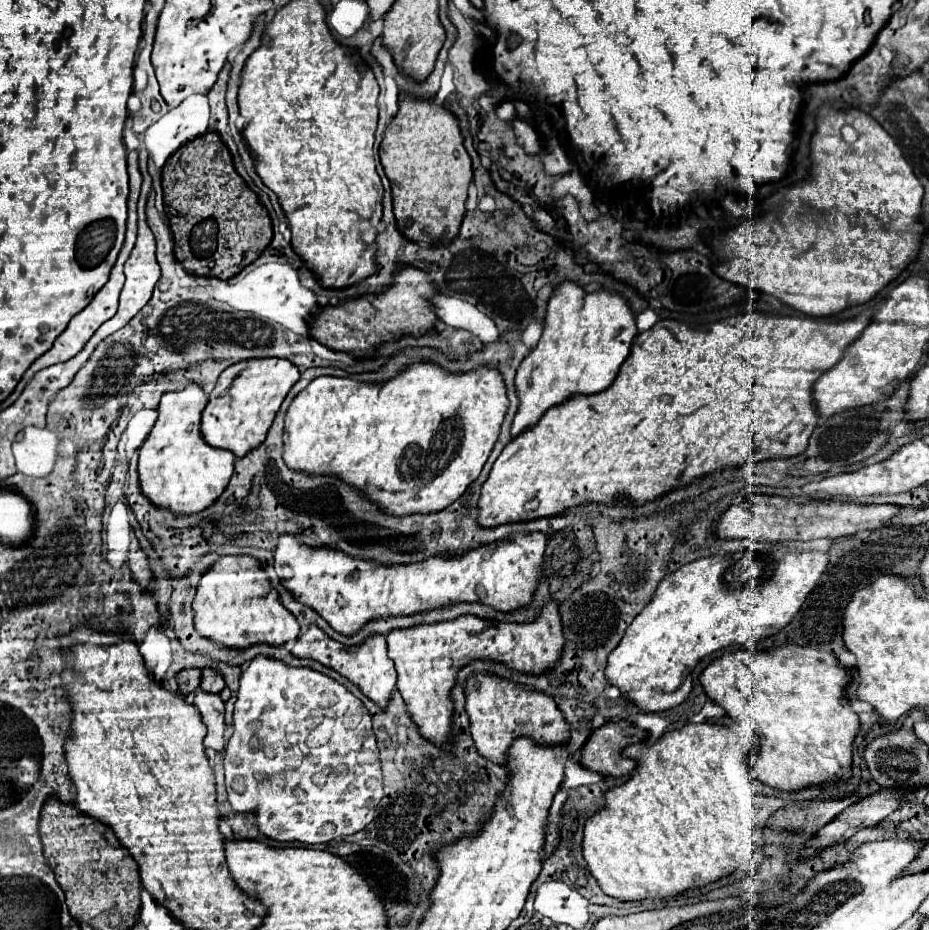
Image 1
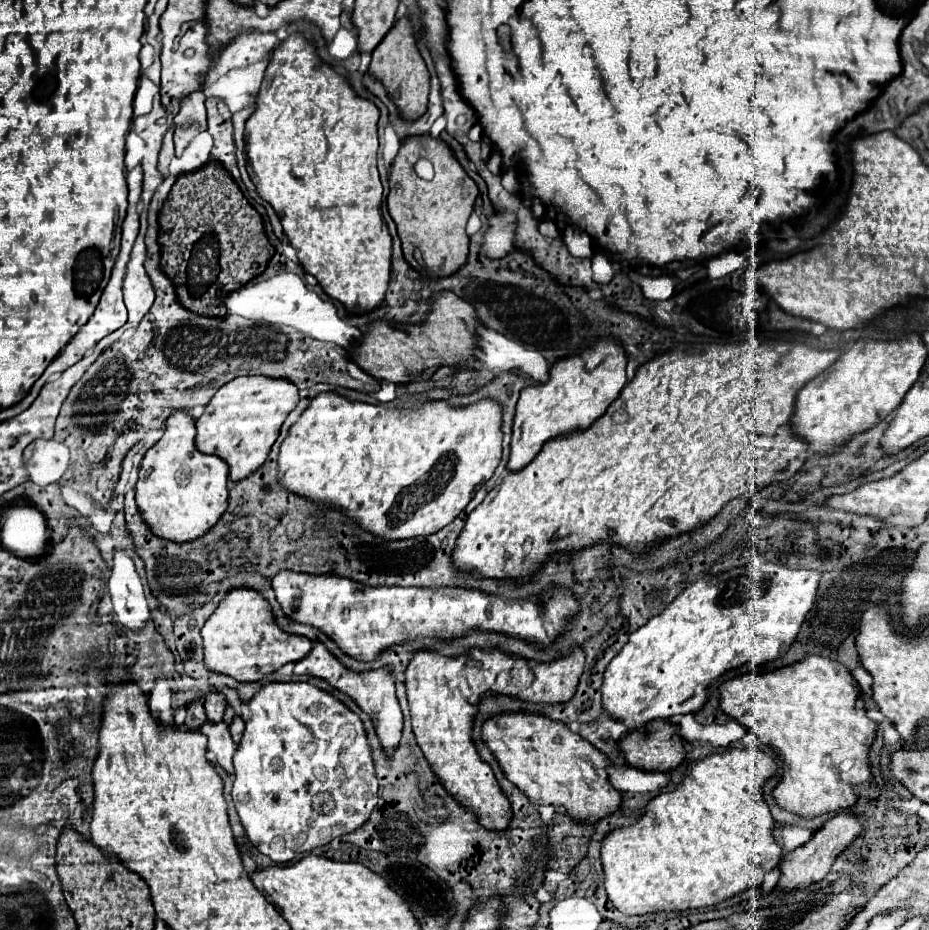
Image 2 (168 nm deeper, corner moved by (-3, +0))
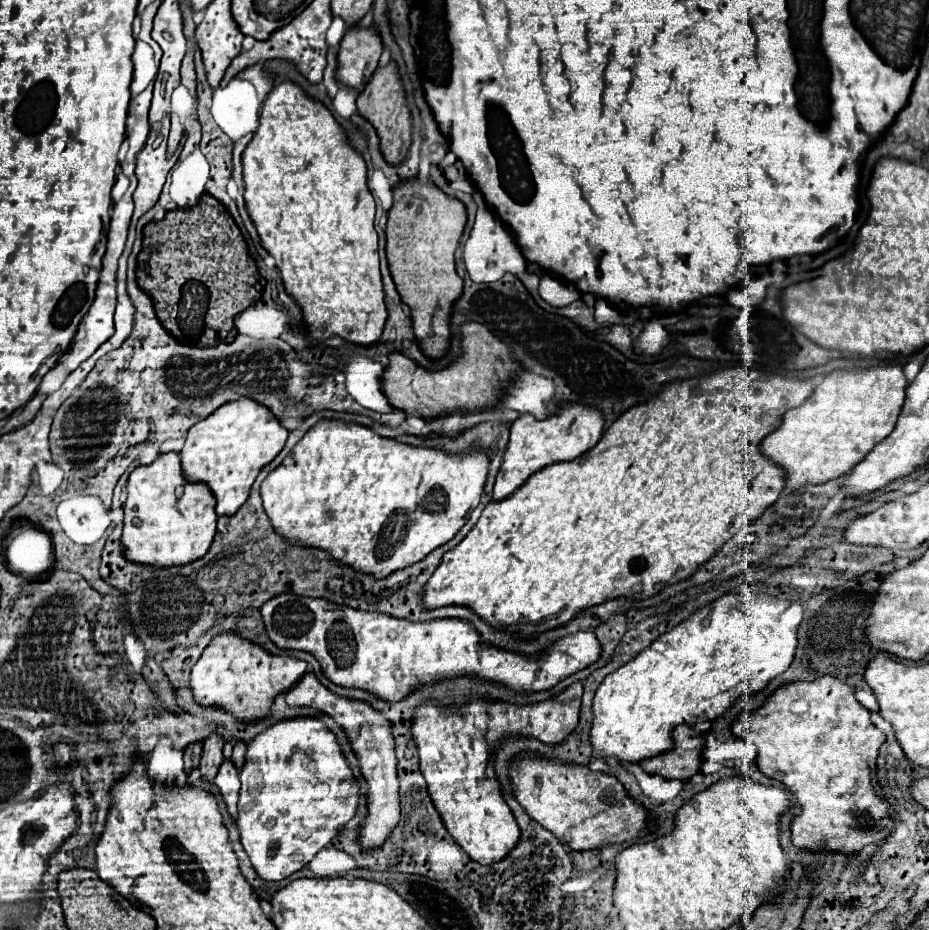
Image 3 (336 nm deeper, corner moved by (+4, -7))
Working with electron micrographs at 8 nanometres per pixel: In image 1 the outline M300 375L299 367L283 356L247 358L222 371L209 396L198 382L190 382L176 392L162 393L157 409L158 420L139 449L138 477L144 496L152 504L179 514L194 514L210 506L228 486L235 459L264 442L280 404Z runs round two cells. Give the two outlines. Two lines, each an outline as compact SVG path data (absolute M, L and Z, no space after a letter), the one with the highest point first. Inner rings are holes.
M283 356L247 358L231 364L220 374L202 411L202 438L214 448L233 452L237 458L246 455L264 442L280 404L300 375L299 367Z
M190 382L184 389L164 392L158 405L158 420L139 449L138 477L144 496L179 514L194 514L207 508L228 486L237 457L223 448L214 448L201 434L201 416L209 402L202 386Z

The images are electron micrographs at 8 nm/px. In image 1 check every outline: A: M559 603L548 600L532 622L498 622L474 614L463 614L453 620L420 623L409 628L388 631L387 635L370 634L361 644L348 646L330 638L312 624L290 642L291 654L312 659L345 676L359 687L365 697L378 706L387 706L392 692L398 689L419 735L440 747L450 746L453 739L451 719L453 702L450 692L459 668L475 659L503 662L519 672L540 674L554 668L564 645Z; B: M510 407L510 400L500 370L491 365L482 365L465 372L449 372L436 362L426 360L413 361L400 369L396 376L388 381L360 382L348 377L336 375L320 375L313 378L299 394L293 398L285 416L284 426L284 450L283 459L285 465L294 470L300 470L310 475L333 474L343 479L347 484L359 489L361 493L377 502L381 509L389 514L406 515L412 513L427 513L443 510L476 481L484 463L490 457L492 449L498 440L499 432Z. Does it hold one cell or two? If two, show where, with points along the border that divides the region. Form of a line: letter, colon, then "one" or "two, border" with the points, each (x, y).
A: two, border (385, 635), (386, 654), (394, 665), (397, 688)
B: one

